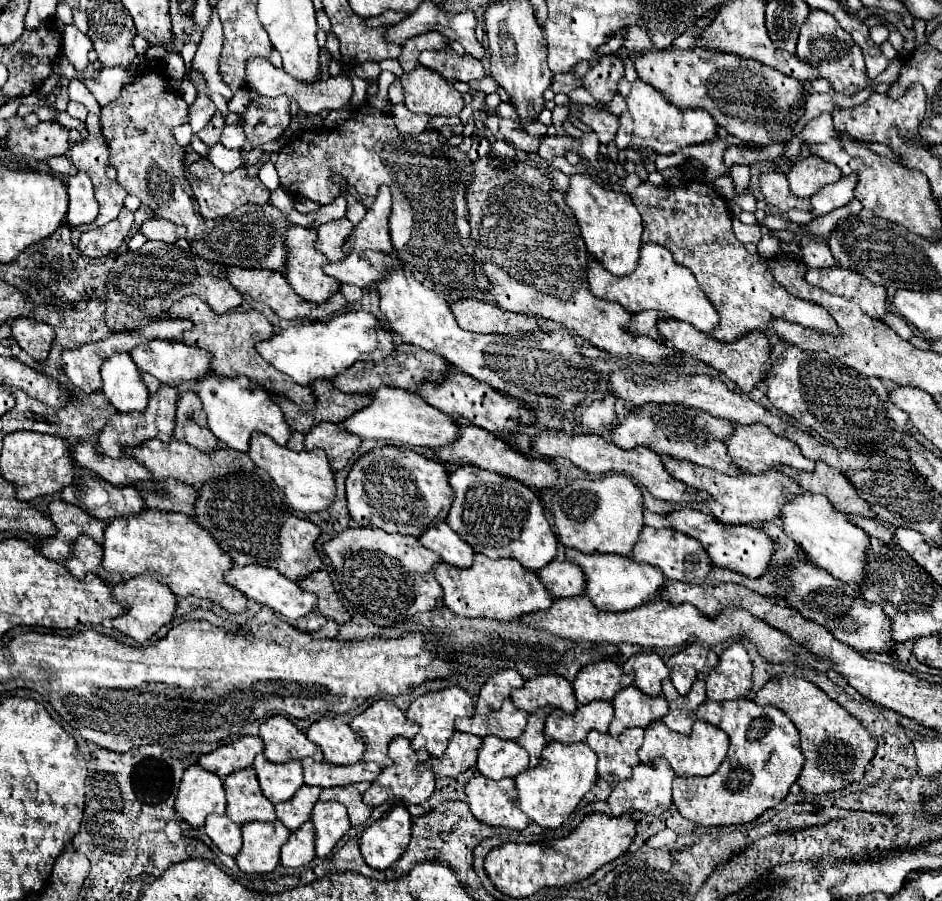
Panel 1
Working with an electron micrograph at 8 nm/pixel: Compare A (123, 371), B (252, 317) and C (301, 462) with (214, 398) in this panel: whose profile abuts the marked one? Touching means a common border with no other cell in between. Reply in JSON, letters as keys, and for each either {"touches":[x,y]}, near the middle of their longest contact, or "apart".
{"A":"apart","B":{"touches":[245,377]},"C":{"touches":[267,435]}}

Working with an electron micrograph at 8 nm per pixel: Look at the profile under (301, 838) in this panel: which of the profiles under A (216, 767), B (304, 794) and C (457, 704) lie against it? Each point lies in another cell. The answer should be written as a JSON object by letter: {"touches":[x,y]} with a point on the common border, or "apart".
{"A":"apart","B":{"touches":[300,825]},"C":"apart"}

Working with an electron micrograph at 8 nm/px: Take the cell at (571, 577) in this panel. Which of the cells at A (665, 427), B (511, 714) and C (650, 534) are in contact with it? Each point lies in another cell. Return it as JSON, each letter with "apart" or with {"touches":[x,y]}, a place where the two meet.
{"A":"apart","B":"apart","C":"apart"}

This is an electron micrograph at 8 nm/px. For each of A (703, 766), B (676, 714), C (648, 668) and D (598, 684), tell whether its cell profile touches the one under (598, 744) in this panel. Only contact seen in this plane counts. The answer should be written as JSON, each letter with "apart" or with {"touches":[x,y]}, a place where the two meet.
{"A":{"touches":[640,747]},"B":"apart","C":"apart","D":"apart"}

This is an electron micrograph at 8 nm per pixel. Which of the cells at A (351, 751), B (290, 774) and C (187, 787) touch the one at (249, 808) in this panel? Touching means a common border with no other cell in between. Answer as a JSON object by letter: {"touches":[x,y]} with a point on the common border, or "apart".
{"A":"apart","B":{"touches":[261,788]},"C":{"touches":[225,796]}}

